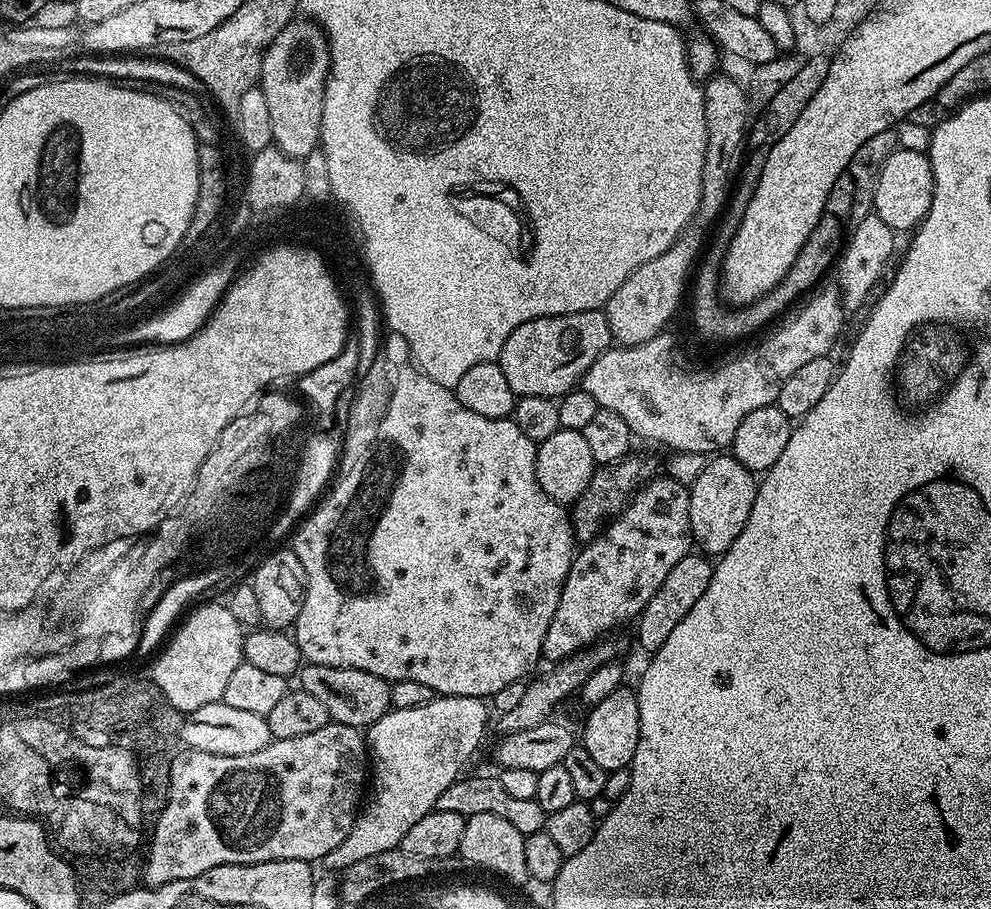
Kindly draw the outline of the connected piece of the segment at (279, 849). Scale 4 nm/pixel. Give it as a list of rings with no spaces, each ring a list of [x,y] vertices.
[[[331,722],[322,726],[322,730],[314,730],[314,734],[302,734],[302,738],[273,740],[271,744],[254,754],[223,756],[222,754],[206,754],[191,750],[181,751],[172,761],[172,769],[168,779],[168,801],[165,802],[168,805],[168,811],[164,813],[164,819],[160,824],[155,851],[152,855],[152,865],[147,871],[143,871],[143,883],[149,888],[157,888],[170,882],[194,878],[198,874],[202,874],[206,870],[214,870],[218,866],[233,864],[261,864],[267,860],[323,861],[326,854],[330,854],[338,846],[342,846],[346,834],[350,834],[352,825],[356,822],[358,809],[362,804],[362,793],[366,788],[366,773],[369,768],[370,753],[365,733],[354,726],[342,726]]]

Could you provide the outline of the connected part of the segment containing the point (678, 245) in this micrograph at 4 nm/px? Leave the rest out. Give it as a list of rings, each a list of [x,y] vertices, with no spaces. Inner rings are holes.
[[[681,235],[679,240],[672,243],[672,248],[658,254],[658,258],[650,258],[650,262],[638,266],[638,270],[634,270],[630,278],[618,286],[618,290],[614,290],[606,305],[606,315],[613,341],[617,345],[635,346],[661,335],[667,329],[664,327],[667,326],[668,319],[675,314],[680,299],[683,296],[685,299],[701,251],[699,238],[688,235]]]

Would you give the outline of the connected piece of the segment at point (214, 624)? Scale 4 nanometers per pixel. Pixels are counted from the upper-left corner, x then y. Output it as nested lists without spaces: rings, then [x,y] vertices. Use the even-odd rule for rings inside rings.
[[[201,603],[199,606],[196,606],[201,606],[201,608],[193,607],[183,617],[182,623],[184,622],[184,625],[180,629],[177,627],[171,633],[170,639],[163,645],[159,655],[156,656],[159,661],[159,667],[156,669],[159,689],[162,690],[164,697],[181,714],[198,710],[198,706],[206,706],[207,704],[223,701],[226,681],[230,678],[230,674],[234,674],[234,670],[244,658],[244,638],[246,632],[245,629],[240,627],[238,618],[234,618],[234,614],[230,614],[230,610],[223,603],[203,604]]]

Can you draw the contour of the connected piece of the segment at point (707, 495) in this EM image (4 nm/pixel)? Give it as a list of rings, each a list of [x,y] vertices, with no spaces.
[[[731,454],[713,455],[705,463],[702,474],[698,474],[688,490],[690,530],[695,547],[701,553],[716,558],[734,546],[734,538],[742,534],[742,526],[746,526],[746,518],[750,518],[757,487],[757,477]]]

